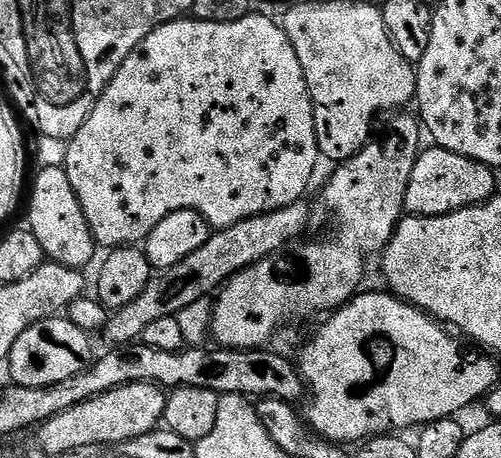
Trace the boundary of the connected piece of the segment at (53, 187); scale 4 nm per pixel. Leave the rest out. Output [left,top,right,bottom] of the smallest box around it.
[27,166,97,269]

